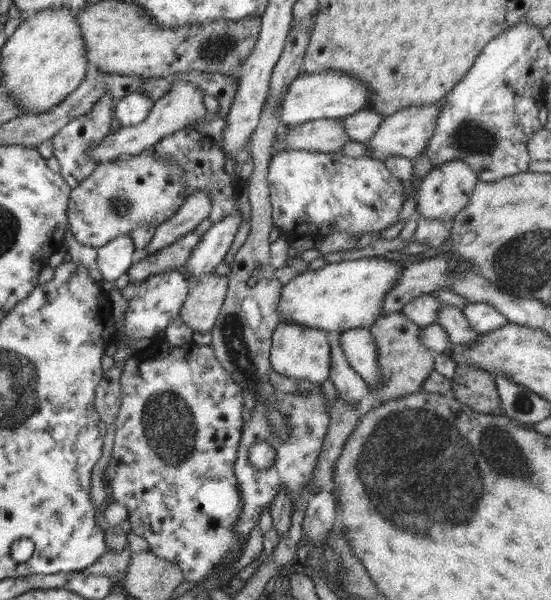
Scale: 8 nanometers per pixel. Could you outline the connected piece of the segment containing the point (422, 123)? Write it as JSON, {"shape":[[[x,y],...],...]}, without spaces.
{"shape":[[[444,98],[425,106],[410,106],[385,117],[375,131],[374,137],[368,143],[364,143],[367,149],[363,151],[363,155],[369,156],[370,159],[376,159],[380,163],[384,163],[384,159],[388,155],[402,156],[414,161],[426,150],[427,143],[434,133],[435,119],[437,119],[443,103],[445,103]]]}

